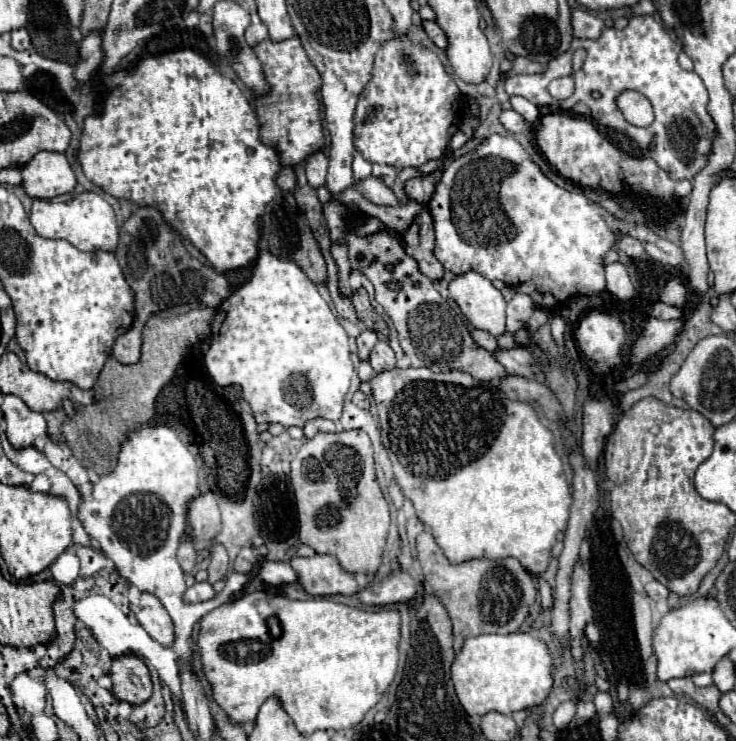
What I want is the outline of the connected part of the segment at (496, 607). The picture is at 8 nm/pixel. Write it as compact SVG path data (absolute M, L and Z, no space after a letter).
M428 530L416 538L416 548L426 578L426 590L444 604L452 620L456 652L470 636L512 634L522 626L530 612L530 606L536 600L536 586L532 582L532 576L520 566L518 560L470 560L454 566L446 560L444 552Z

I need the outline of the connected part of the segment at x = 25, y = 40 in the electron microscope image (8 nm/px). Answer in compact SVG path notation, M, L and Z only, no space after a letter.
M18 28L12 32L12 48L14 50L26 50L30 48L30 36L26 32L26 28Z

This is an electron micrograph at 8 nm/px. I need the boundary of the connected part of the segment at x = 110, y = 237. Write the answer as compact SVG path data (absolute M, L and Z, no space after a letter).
M82 192L72 202L50 202L36 198L32 204L30 222L42 238L64 238L84 252L114 252L118 244L118 224L114 208L94 192Z

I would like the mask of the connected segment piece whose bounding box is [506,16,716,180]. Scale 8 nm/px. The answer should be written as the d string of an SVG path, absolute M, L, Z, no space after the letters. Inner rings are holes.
M634 16L624 30L604 28L598 40L574 38L570 50L554 58L544 74L516 74L506 78L506 92L510 96L524 96L536 106L548 106L552 110L564 112L568 112L576 102L584 102L590 108L590 118L594 122L630 136L646 156L654 158L654 162L670 174L670 178L694 180L694 174L698 174L698 170L702 170L702 166L708 162L716 128L710 114L706 112L706 86L702 84L698 74L682 70L682 66L678 64L680 50L682 46L654 16ZM578 48L584 48L588 56L582 70L574 74L576 90L568 100L554 100L548 94L548 84L554 78L572 74L572 52ZM592 90L598 90L602 96L598 100L592 98ZM624 90L636 90L650 100L656 116L650 128L638 128L624 120L622 112L616 106L616 96ZM652 142L654 150L650 150Z

